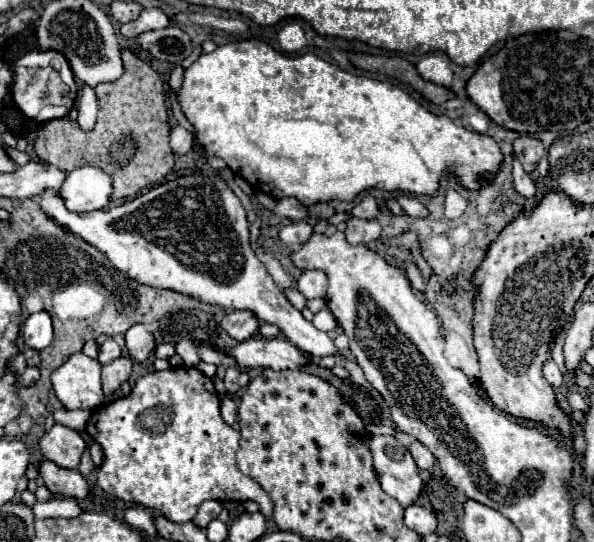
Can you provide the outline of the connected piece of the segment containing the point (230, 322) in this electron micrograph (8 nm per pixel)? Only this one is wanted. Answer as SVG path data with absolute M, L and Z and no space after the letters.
M228 311L220 321L220 327L236 341L250 339L258 329L258 319L248 311Z

